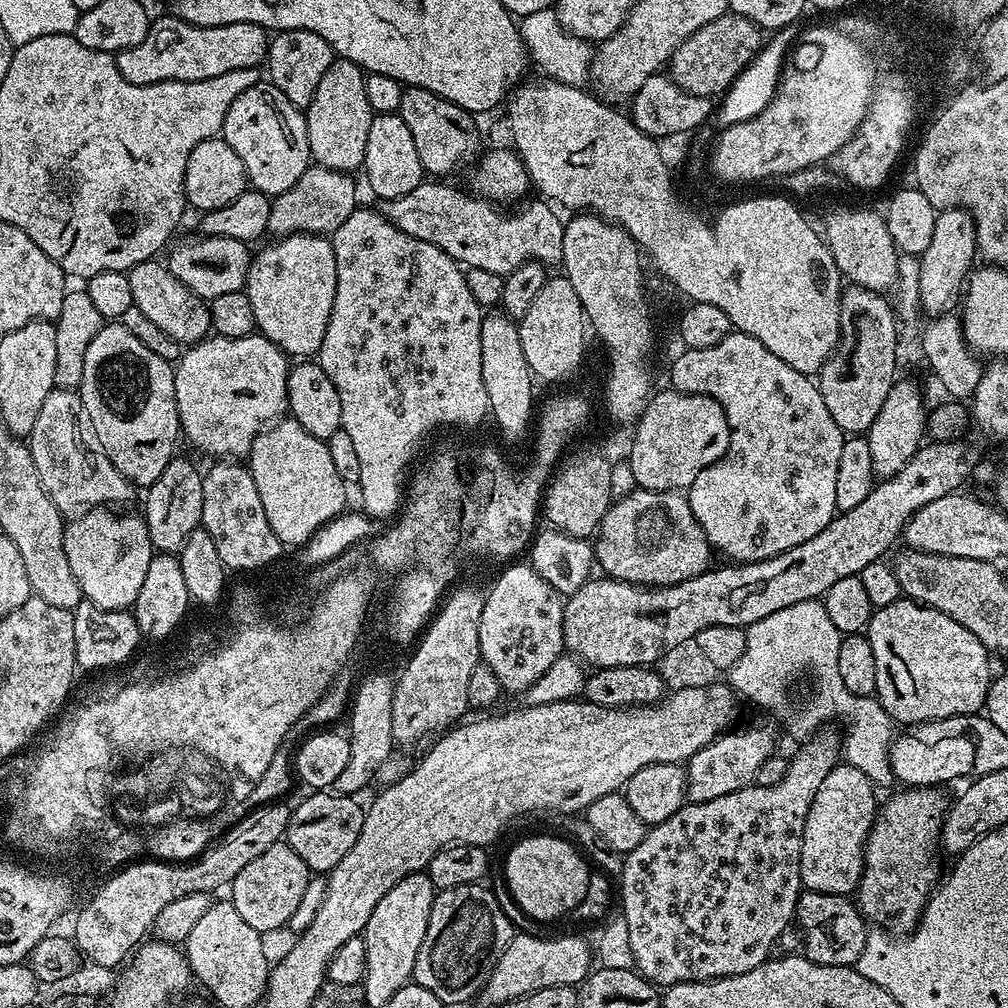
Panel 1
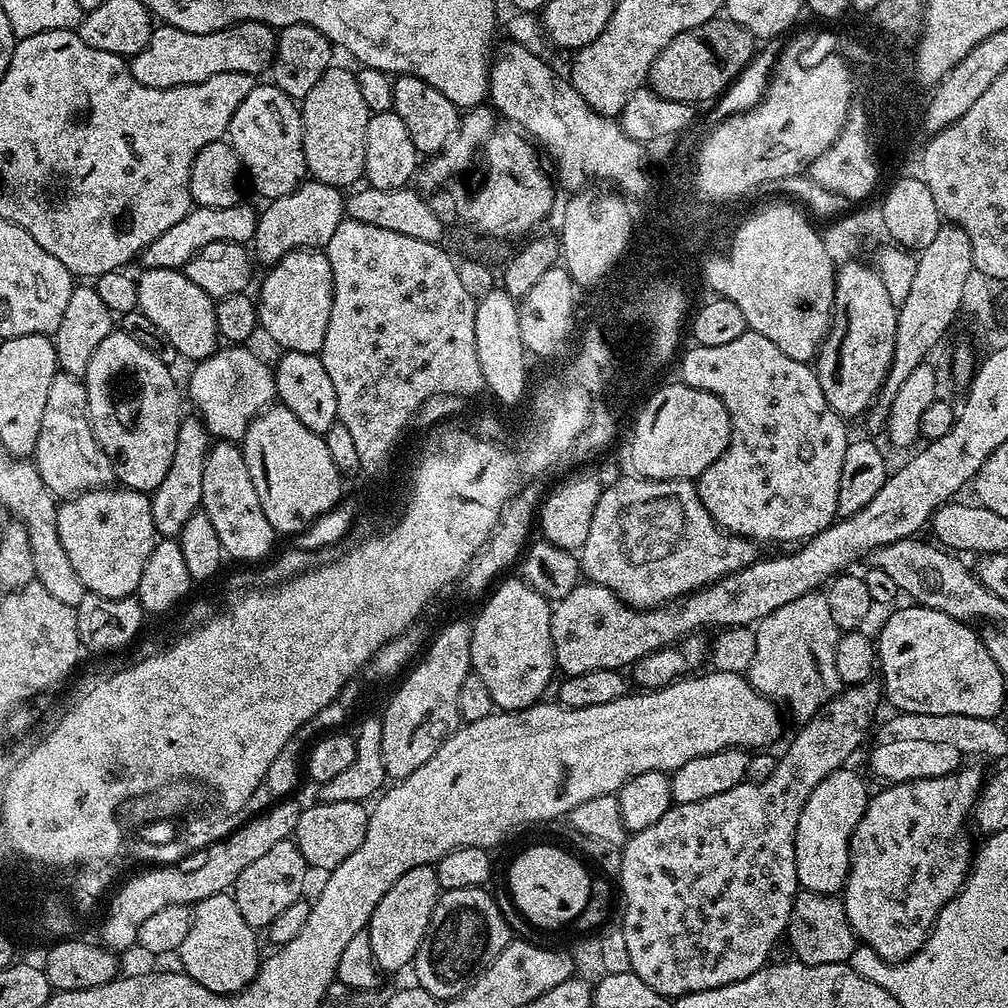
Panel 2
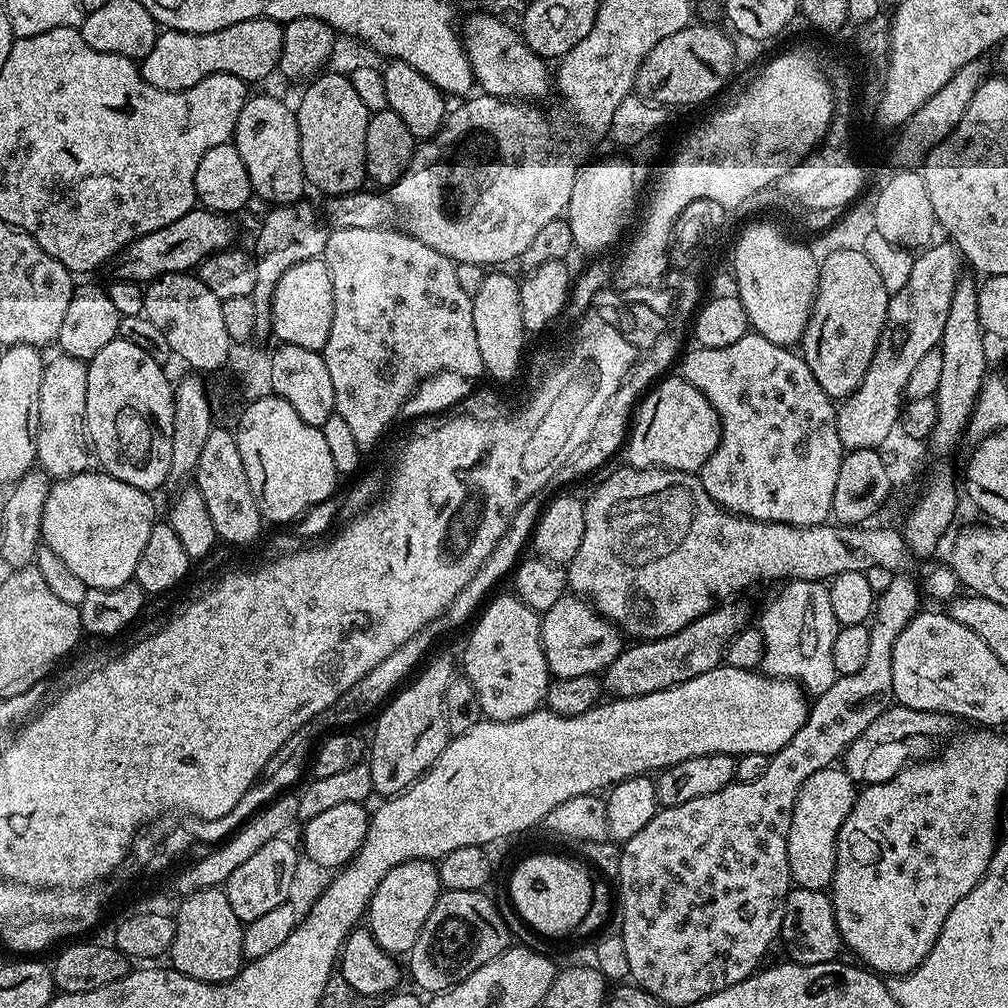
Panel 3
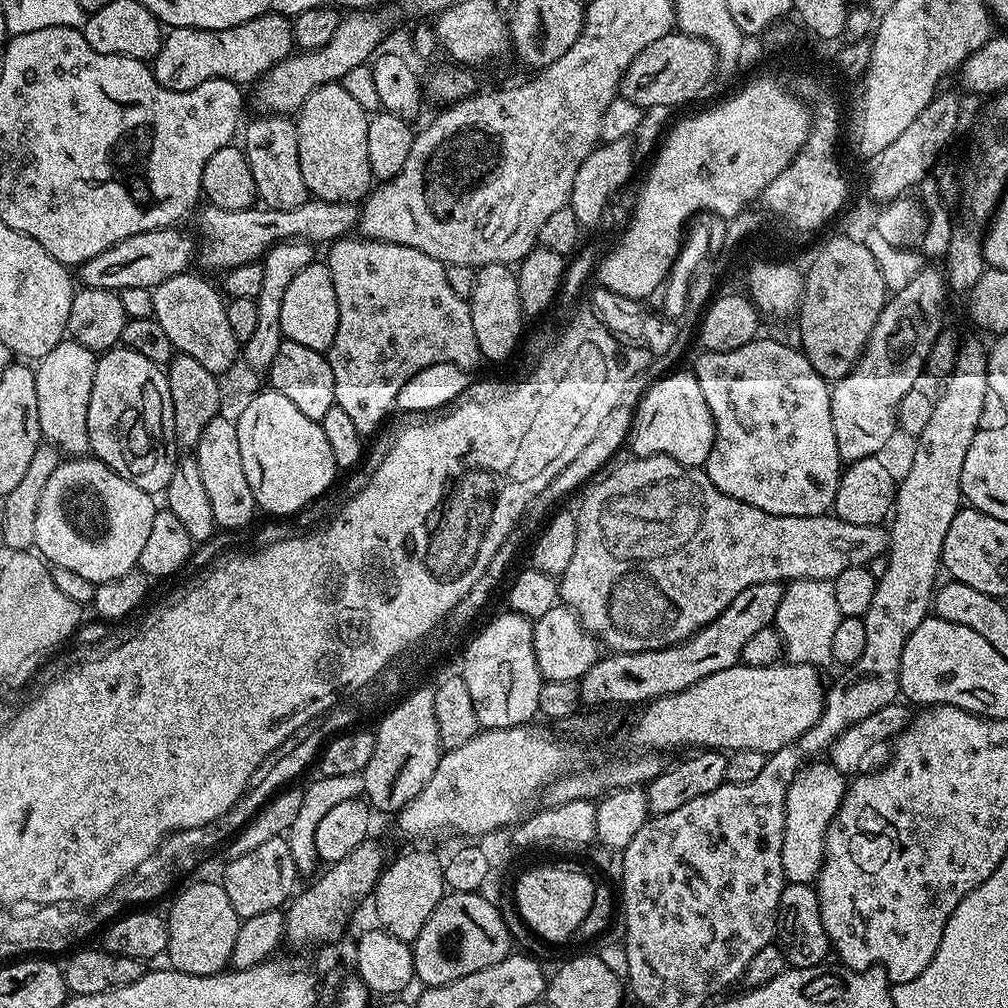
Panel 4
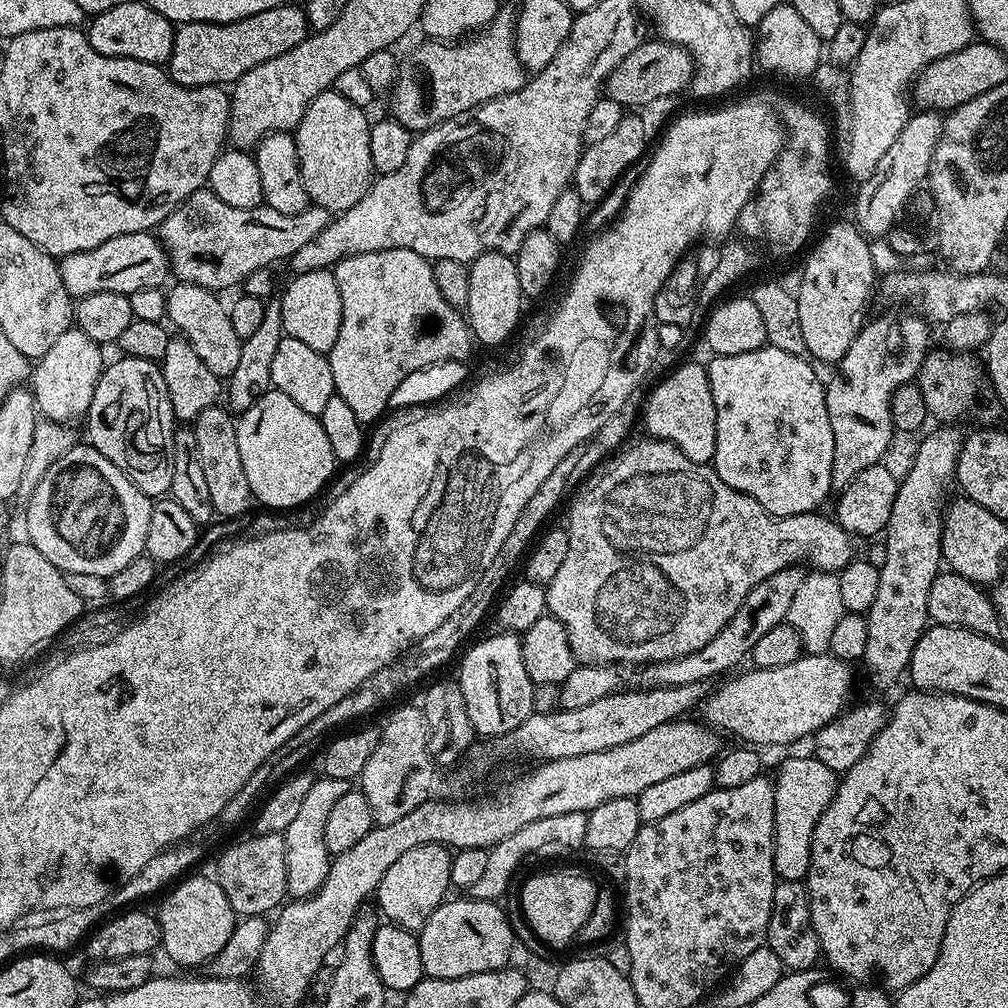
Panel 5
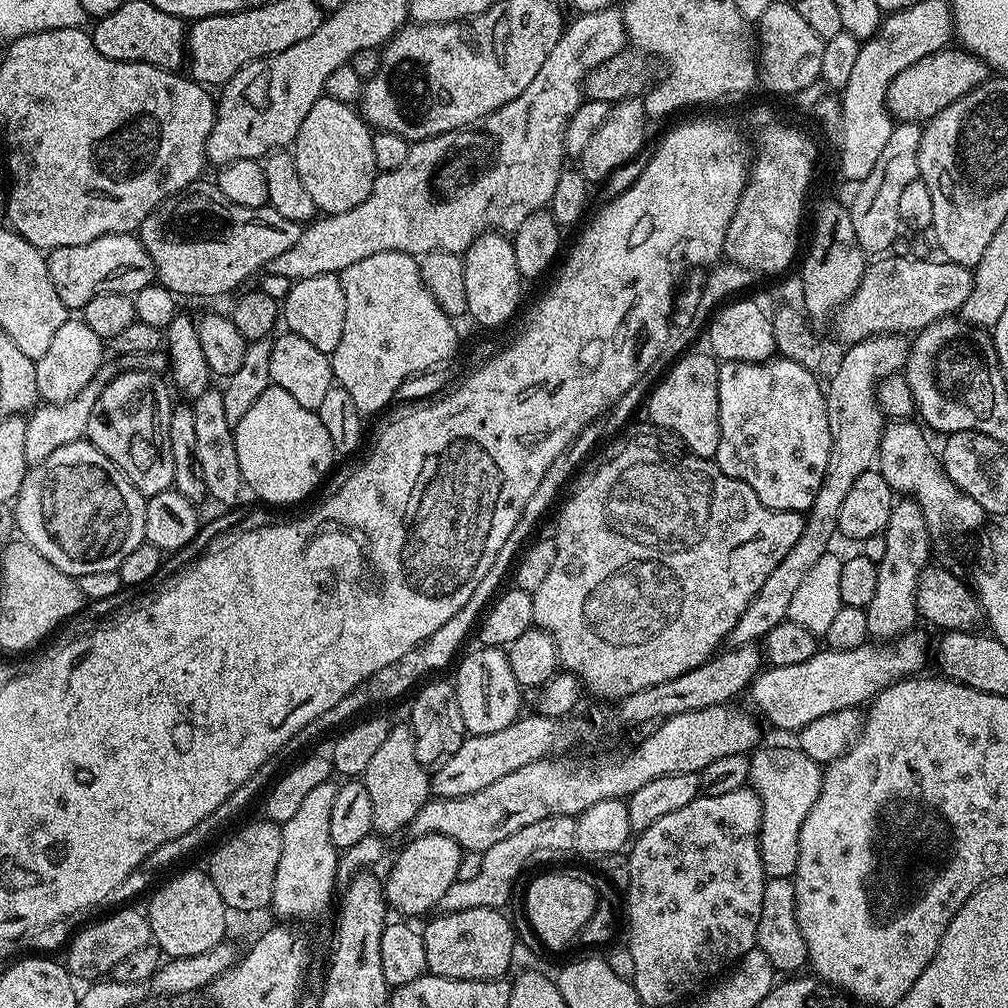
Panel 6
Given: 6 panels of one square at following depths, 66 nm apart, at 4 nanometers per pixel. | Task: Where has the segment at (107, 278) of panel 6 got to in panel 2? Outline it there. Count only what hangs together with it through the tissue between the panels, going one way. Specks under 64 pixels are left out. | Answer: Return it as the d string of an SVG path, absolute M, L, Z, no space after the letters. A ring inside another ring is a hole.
M241 202L234 206L222 206L221 208L193 207L187 212L182 222L170 226L166 234L160 234L146 246L142 253L144 268L178 268L183 269L198 250L210 246L210 242L234 242L245 246L251 245L254 238L254 230L258 226L258 212L251 208L247 202Z

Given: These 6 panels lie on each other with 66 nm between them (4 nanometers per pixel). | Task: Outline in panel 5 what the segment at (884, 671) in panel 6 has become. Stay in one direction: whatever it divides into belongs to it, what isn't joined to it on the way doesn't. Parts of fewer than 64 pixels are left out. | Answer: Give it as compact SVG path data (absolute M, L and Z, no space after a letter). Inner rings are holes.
M805 654L786 666L774 666L774 670L753 667L752 672L744 672L737 680L728 680L716 693L714 691L703 701L703 723L715 728L721 734L729 732L737 736L737 741L747 742L752 746L760 744L792 744L803 736L811 737L820 728L826 726L849 703L848 695L852 692L853 665L831 654Z

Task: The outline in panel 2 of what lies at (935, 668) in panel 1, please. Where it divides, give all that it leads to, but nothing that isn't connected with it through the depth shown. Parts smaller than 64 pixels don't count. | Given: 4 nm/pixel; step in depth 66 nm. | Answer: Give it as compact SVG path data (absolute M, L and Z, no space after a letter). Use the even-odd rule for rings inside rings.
M912 602L907 605L909 608L900 608L897 607L895 610L897 612L892 612L888 616L888 621L885 622L884 625L880 628L880 640L879 636L878 639L875 641L876 645L876 654L878 657L878 676L879 679L882 681L882 696L885 701L888 700L890 703L893 704L893 709L896 712L909 712L910 714L966 714L970 718L986 718L987 720L996 720L999 717L999 712L1004 708L1004 684L1006 684L1006 678L1002 674L1002 670L998 670L998 665L994 663L994 658L990 658L990 650L986 650L986 646L984 645L983 639L979 635L976 636L974 633L971 632L969 625L965 623L963 620L955 620L954 618L950 618L950 614L946 614L945 612L939 612L938 610L934 610L933 608L921 608L919 604Z

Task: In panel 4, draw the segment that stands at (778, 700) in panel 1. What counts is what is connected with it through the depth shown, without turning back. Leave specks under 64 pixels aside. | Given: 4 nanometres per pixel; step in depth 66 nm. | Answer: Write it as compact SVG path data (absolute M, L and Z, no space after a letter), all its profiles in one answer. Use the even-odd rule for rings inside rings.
M794 580L785 587L774 627L784 639L784 656L793 664L833 663L830 641L842 619L830 580Z

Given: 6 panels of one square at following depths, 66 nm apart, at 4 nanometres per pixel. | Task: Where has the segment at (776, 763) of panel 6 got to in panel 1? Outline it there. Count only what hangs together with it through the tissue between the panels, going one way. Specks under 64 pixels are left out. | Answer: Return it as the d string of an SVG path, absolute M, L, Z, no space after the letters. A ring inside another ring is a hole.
M837 764L818 786L806 826L800 851L800 882L807 891L851 897L860 885L864 869L864 842L876 820L878 800L873 782L854 766Z

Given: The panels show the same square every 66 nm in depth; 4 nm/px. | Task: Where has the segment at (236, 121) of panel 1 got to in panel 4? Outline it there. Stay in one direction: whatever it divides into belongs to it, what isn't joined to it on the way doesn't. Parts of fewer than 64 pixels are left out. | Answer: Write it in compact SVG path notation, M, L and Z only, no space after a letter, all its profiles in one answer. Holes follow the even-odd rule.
M260 114L242 132L244 157L250 162L259 203L265 209L294 210L310 198L306 182L302 182L302 166L298 166L298 134L296 125L284 114Z

